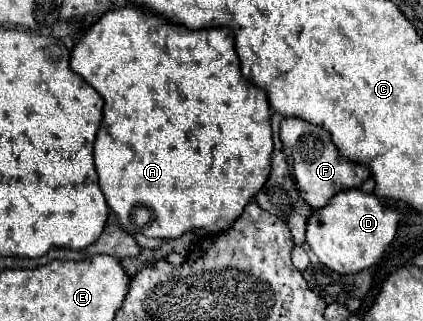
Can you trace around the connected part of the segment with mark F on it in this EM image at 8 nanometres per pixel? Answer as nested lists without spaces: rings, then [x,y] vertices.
[[[284,118],[280,124],[280,140],[282,140],[282,150],[288,158],[292,176],[296,180],[300,198],[312,210],[326,206],[328,200],[340,190],[360,188],[362,182],[368,180],[370,176],[370,170],[366,166],[360,166],[342,158],[330,140],[330,134],[320,126],[312,126],[308,122],[302,122],[300,118]]]

